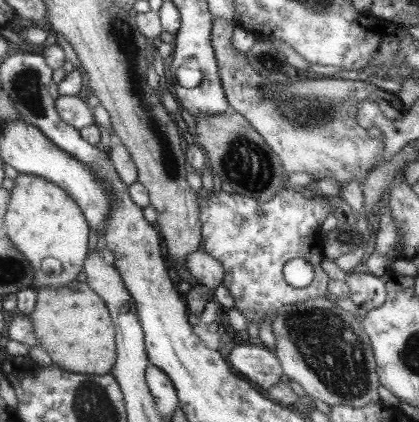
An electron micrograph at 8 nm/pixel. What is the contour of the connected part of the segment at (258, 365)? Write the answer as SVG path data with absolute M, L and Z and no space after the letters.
M241 344L231 348L228 361L235 372L264 388L279 383L283 370L275 351L256 345Z

